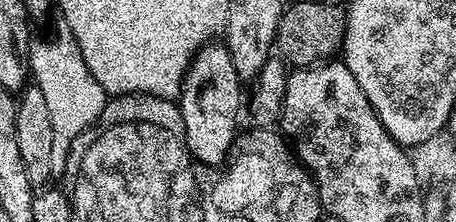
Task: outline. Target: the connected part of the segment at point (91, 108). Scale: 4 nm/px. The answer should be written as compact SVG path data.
M63 22L57 24L53 36L48 36L45 40L33 39L28 55L28 66L31 79L38 86L38 90L42 90L50 109L50 122L54 126L54 138L51 141L52 160L54 173L60 174L68 155L72 152L72 143L80 135L83 137L100 119L110 97L102 90L102 86L98 86L98 78L90 74L90 66L86 66L86 58L82 58L82 50L78 48L78 42L67 24Z

